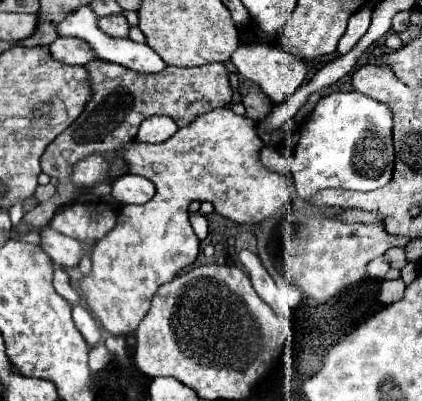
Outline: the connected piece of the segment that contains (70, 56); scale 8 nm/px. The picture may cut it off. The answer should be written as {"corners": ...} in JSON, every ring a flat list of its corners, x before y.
{"corners":[[59,37,49,45,49,53,55,61,61,61,65,65,85,65,93,61,95,57,89,53,89,47,83,45,83,41,77,41,75,37]]}

